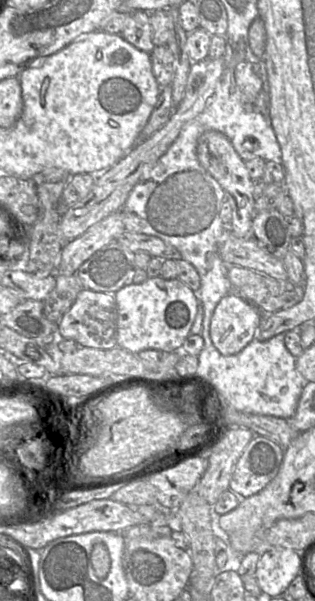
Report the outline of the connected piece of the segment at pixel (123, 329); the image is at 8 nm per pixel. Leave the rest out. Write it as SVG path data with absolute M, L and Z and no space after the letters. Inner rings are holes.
M148 278L141 284L130 283L115 294L117 305L117 346L134 354L156 349L172 352L190 335L198 309L197 293L179 279Z

